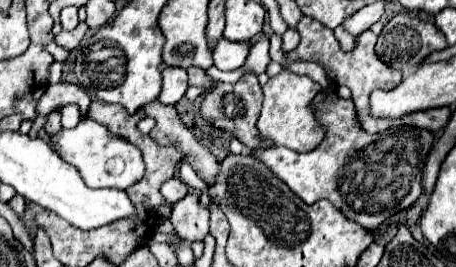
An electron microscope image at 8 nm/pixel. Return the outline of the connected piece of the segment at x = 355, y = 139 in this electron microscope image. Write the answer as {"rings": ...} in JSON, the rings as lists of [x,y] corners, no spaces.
{"rings":[[[321,91],[313,103],[317,121],[325,127],[325,137],[317,149],[297,153],[283,147],[255,149],[251,155],[265,163],[297,197],[305,203],[319,199],[331,201],[347,219],[375,229],[397,211],[407,209],[423,193],[421,175],[427,155],[433,147],[433,133],[413,127],[391,127],[379,135],[371,135],[355,125],[353,101],[341,99],[335,91]]]}

